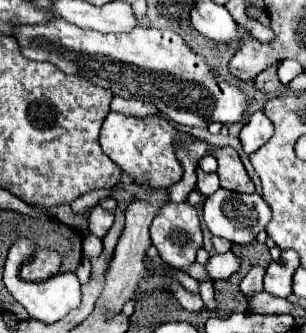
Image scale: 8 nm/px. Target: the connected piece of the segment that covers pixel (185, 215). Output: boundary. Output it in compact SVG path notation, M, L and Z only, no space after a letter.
M187 201L183 203L165 203L153 223L151 223L151 241L157 247L161 261L173 269L187 269L195 263L197 259L197 251L203 247L203 231L199 225L199 217L197 217L197 209L193 205L189 205Z

